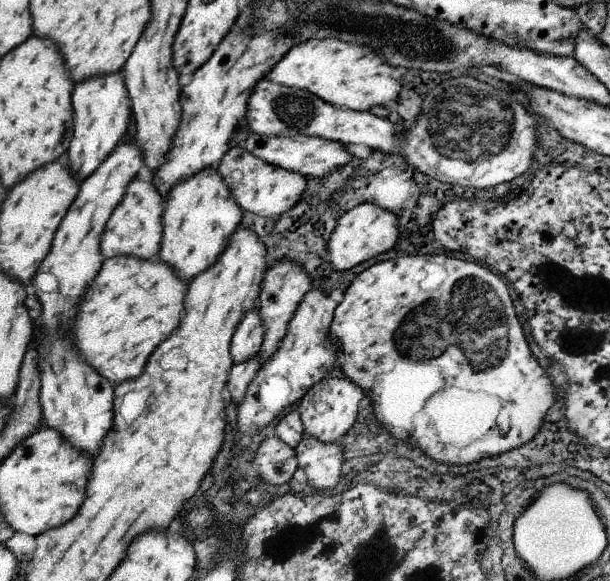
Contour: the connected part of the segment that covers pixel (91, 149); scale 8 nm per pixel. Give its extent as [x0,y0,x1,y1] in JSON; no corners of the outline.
[65,71,131,181]

